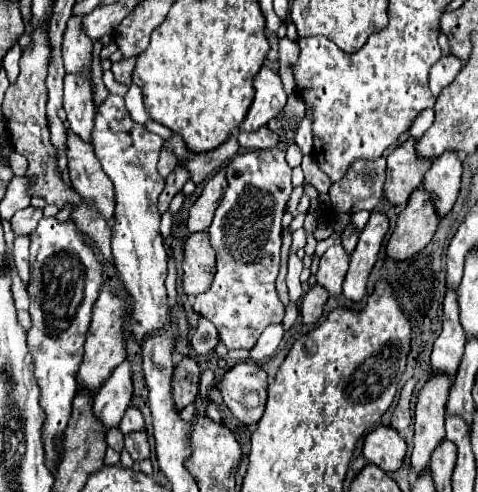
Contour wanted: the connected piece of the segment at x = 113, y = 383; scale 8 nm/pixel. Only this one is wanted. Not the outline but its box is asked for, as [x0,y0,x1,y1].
[93,361,131,433]

